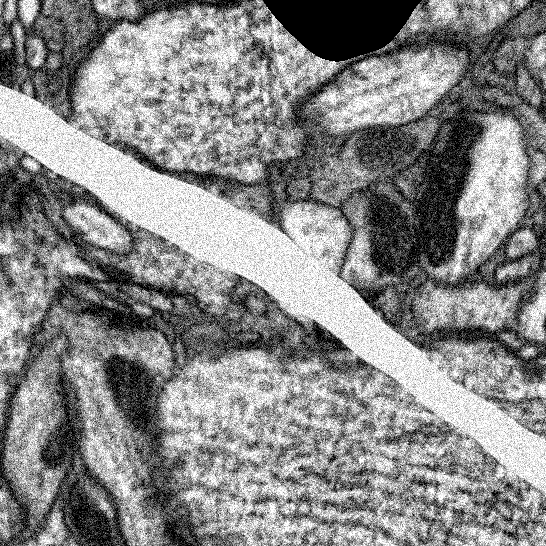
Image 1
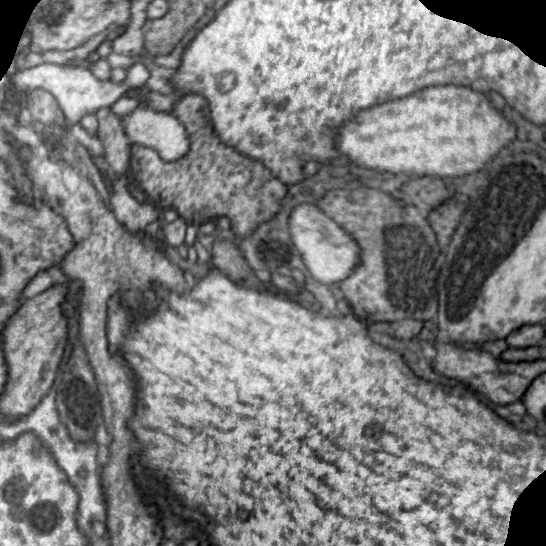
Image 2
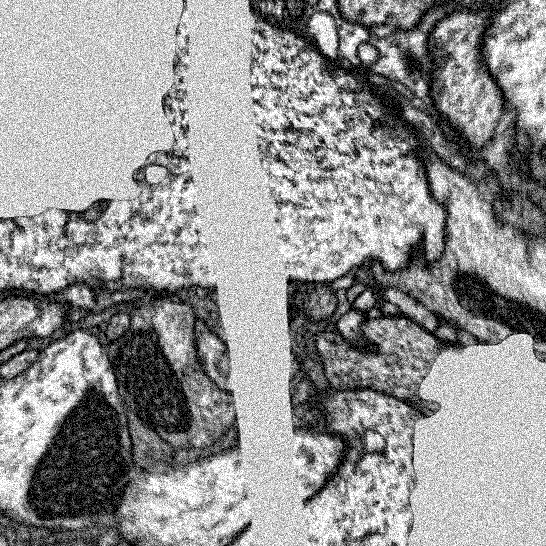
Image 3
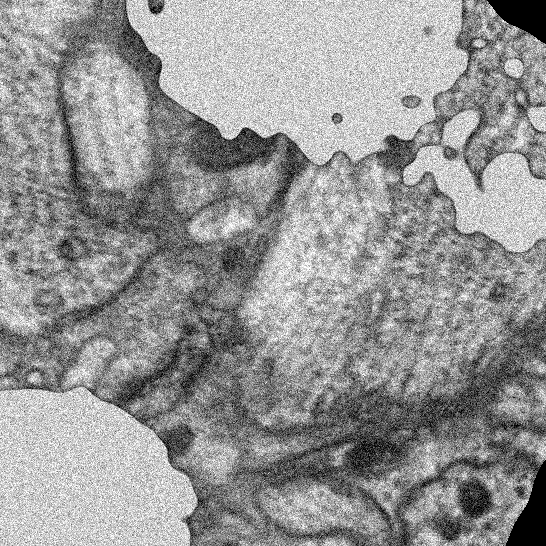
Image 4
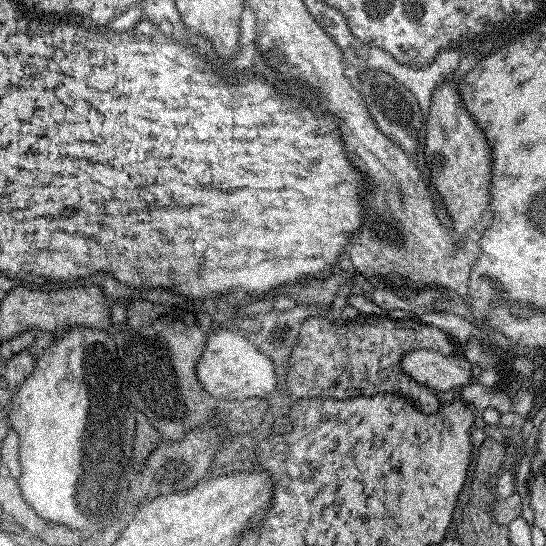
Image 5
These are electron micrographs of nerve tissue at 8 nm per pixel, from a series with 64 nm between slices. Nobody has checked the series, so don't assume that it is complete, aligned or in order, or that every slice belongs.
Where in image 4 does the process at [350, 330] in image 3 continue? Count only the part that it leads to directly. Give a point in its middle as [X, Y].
[195, 321]

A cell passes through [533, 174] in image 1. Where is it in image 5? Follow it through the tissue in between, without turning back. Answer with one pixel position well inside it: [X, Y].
[10, 454]

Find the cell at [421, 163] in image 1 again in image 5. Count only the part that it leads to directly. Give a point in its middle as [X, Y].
[147, 438]

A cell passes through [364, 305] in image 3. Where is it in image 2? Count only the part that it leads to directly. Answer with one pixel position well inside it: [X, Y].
[174, 232]

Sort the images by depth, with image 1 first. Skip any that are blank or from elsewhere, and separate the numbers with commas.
1, 5, 2, 4, 3

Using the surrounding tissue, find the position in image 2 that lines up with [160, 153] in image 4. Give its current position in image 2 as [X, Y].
[391, 184]

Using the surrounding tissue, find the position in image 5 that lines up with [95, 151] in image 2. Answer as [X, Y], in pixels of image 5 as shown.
[502, 340]

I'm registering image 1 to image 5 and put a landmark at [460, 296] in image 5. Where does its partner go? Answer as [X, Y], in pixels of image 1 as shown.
[58, 292]

